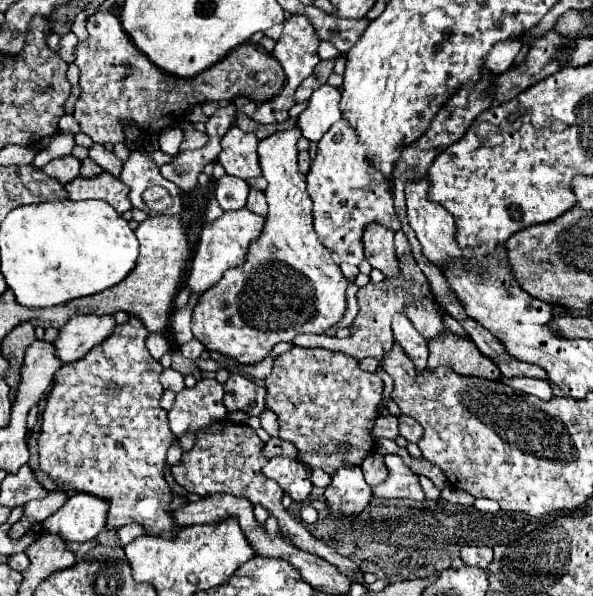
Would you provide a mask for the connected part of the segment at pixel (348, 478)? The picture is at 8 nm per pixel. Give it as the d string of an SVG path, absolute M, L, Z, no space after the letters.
M345 463L333 475L331 485L325 489L325 497L333 513L361 513L371 501L371 487L365 483L359 465Z

